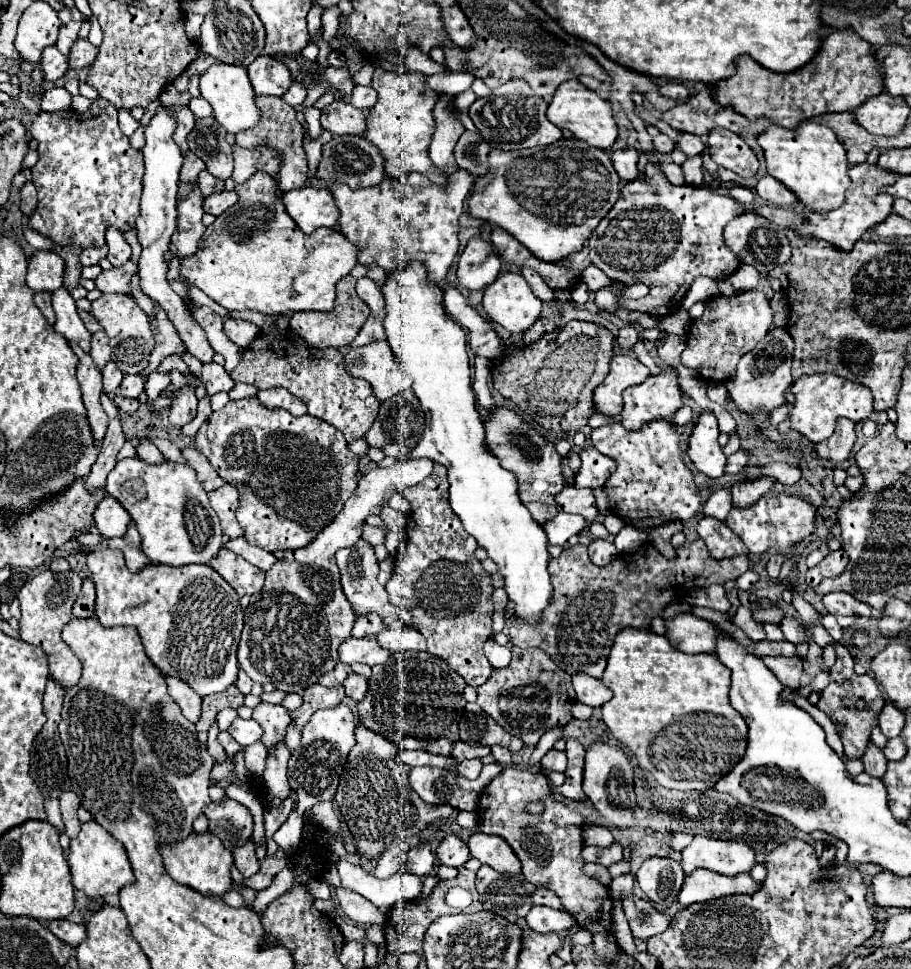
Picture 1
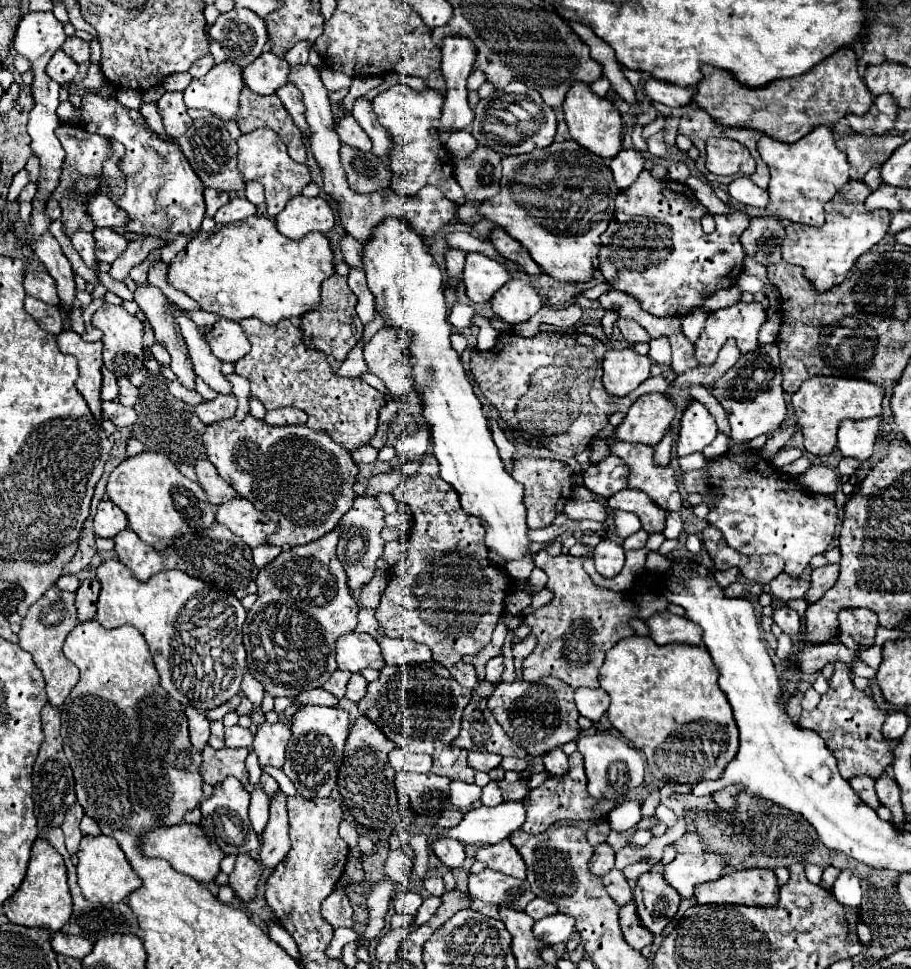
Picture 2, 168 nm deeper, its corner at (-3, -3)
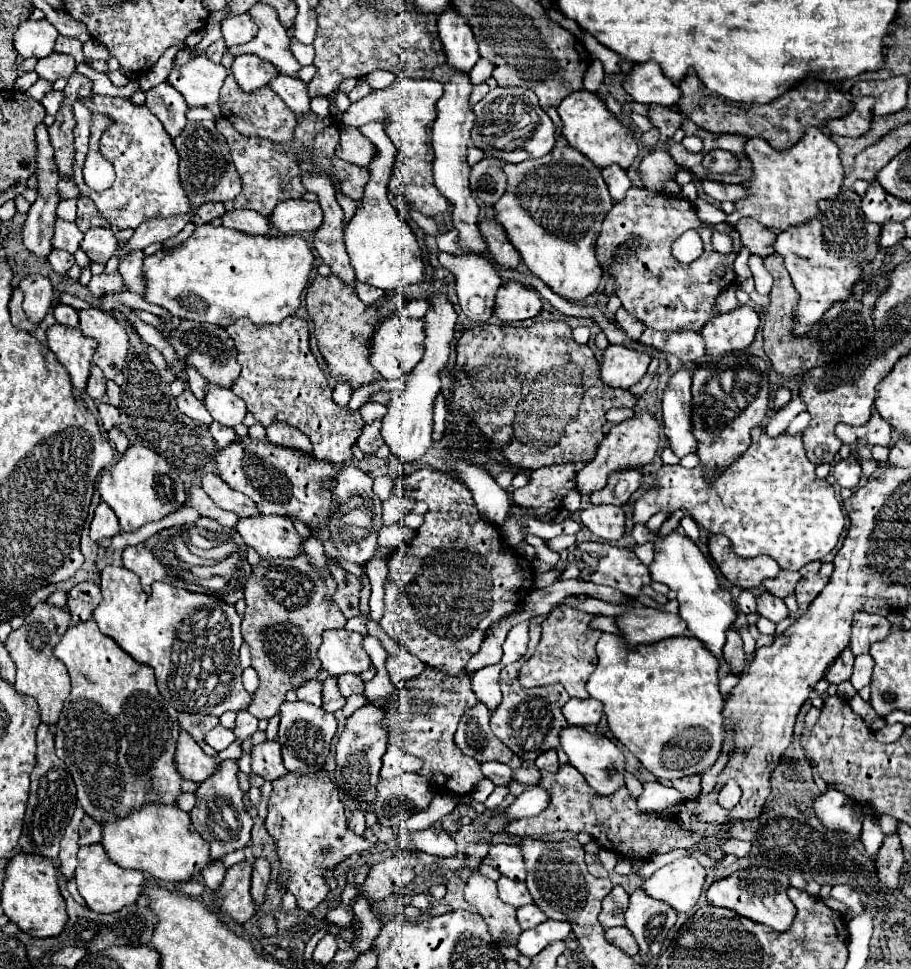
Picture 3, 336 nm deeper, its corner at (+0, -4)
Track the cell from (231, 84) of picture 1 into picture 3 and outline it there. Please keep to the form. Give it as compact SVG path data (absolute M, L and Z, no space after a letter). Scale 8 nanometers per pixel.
M200 56L186 66L174 66L168 82L184 96L190 108L200 108L220 102L220 88L226 76L228 70L222 64L214 64L206 56Z

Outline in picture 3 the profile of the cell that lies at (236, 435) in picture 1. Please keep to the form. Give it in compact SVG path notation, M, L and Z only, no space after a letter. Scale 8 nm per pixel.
M238 438L222 450L216 446L214 450L218 476L238 490L246 494L260 510L260 514L280 514L288 516L292 522L300 520L308 528L324 528L332 510L332 486L334 474L338 468L332 462L318 462L318 458L306 458L298 454L298 450L286 450L286 446L274 446L268 440L254 438Z

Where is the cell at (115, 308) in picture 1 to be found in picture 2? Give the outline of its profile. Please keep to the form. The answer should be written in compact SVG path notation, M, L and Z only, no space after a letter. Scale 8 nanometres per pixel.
M105 303L99 311L95 311L91 325L103 333L103 363L109 371L115 373L115 377L129 377L135 371L143 367L143 323L135 317L129 315L123 307L115 307Z

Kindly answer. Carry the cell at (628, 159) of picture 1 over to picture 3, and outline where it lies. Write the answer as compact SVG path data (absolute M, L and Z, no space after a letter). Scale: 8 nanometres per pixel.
M614 164L614 166L606 166L606 168L602 168L602 176L604 176L606 184L608 184L610 196L612 196L616 202L624 200L628 188L632 186L632 182L630 182L626 170L622 170L622 166Z

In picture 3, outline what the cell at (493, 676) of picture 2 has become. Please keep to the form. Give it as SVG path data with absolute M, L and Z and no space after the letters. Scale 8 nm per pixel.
M492 664L492 666L484 666L478 672L472 674L472 690L476 694L476 698L480 702L484 702L490 710L494 710L498 706L498 702L502 700L500 694L500 664Z

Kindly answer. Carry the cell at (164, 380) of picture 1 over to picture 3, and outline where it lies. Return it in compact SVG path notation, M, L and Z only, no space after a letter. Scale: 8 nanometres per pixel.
M186 388L176 400L178 400L178 408L180 408L182 414L186 414L186 416L190 416L192 420L196 420L196 422L200 422L200 424L206 424L206 426L212 424L212 416L210 416L210 412L206 410L204 400L198 400L198 398L192 394L190 388Z

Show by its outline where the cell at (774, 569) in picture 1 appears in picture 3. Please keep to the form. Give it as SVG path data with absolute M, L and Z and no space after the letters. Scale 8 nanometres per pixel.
M780 570L778 578L774 578L774 580L766 580L762 586L764 586L770 594L774 594L774 596L778 596L778 598L786 598L786 596L794 594L794 588L796 588L796 584L800 582L800 578L802 578L800 572Z

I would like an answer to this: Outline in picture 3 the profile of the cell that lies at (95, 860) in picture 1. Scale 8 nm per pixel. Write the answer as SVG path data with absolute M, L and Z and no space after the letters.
M100 842L82 846L78 850L78 868L76 868L78 892L86 900L86 906L94 912L110 914L110 912L122 910L124 906L134 904L140 898L140 886L144 884L144 880L146 878L140 870L126 870L116 862L112 862Z

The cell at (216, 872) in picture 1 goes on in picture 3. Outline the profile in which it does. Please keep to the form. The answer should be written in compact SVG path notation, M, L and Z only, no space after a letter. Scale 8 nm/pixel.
M144 806L128 818L106 822L102 828L102 844L118 866L148 872L150 876L170 884L188 882L212 864L210 846L206 846L204 838L196 834L190 816L178 806Z

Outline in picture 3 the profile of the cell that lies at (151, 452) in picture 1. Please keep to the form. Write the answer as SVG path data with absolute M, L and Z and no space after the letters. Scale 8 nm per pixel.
M112 428L112 430L108 432L108 438L110 438L110 442L114 444L114 448L116 448L120 454L124 454L124 452L128 450L128 438L126 438L118 428Z

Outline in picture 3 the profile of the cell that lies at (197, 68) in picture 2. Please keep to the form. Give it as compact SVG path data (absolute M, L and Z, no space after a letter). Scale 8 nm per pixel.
M218 40L218 42L214 42L214 44L208 46L208 50L206 50L206 58L218 64L218 62L222 60L222 54L224 54L224 52L226 52L226 44L224 44L224 40Z

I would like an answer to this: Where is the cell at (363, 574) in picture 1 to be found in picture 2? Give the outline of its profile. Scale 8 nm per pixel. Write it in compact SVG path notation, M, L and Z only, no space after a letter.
M357 495L355 501L353 501L353 507L341 517L341 521L337 525L337 529L341 529L341 537L339 537L339 543L337 543L337 557L339 557L343 569L349 577L349 587L351 587L355 599L359 597L361 587L373 577L375 561L383 553L385 541L379 535L381 529L385 527L383 517L385 517L385 513L383 513L383 509L381 509L381 505L377 503L375 497Z

